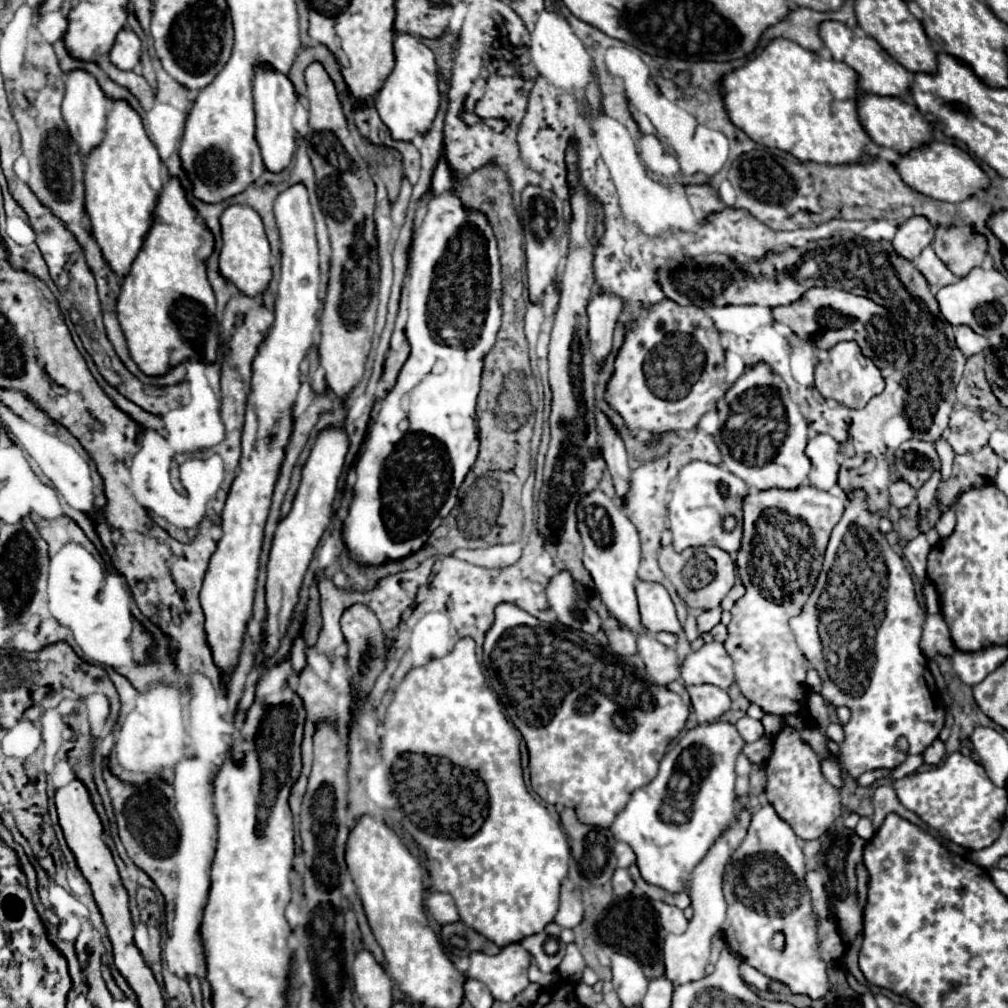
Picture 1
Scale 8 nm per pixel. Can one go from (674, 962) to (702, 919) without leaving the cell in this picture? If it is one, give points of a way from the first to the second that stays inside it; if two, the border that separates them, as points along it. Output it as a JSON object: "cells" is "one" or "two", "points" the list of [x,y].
{"cells":"one","points":[[695,942]]}

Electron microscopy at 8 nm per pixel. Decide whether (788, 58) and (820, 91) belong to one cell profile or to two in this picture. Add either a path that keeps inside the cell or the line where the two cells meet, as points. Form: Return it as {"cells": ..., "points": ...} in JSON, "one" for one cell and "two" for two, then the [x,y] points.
{"cells":"one","points":[[790,69]]}

